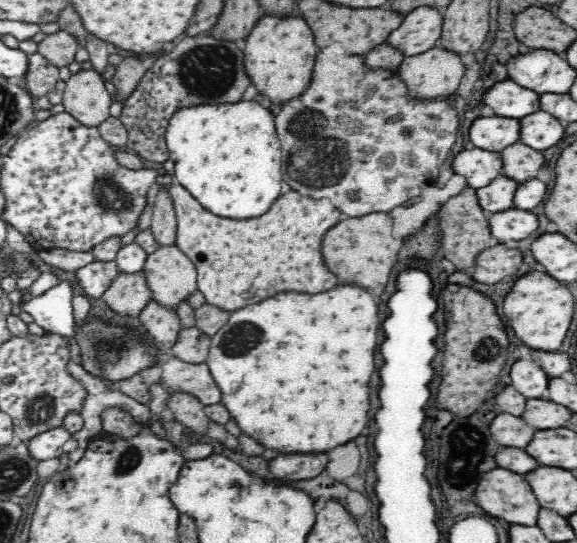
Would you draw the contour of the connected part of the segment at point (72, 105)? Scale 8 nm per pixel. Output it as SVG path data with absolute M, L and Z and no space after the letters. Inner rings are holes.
M81 69L66 81L61 103L73 119L87 127L98 128L110 117L111 102L103 77L95 69Z

